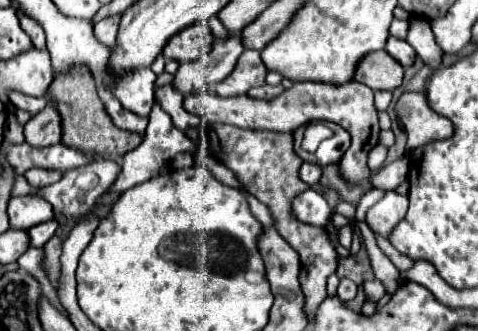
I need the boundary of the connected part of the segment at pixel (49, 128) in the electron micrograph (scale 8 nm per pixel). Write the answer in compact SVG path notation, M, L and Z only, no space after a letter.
M48 99L48 105L30 117L30 121L24 125L24 137L26 143L32 147L50 147L60 143L62 137L62 125L60 125L60 113L56 111L54 103Z

